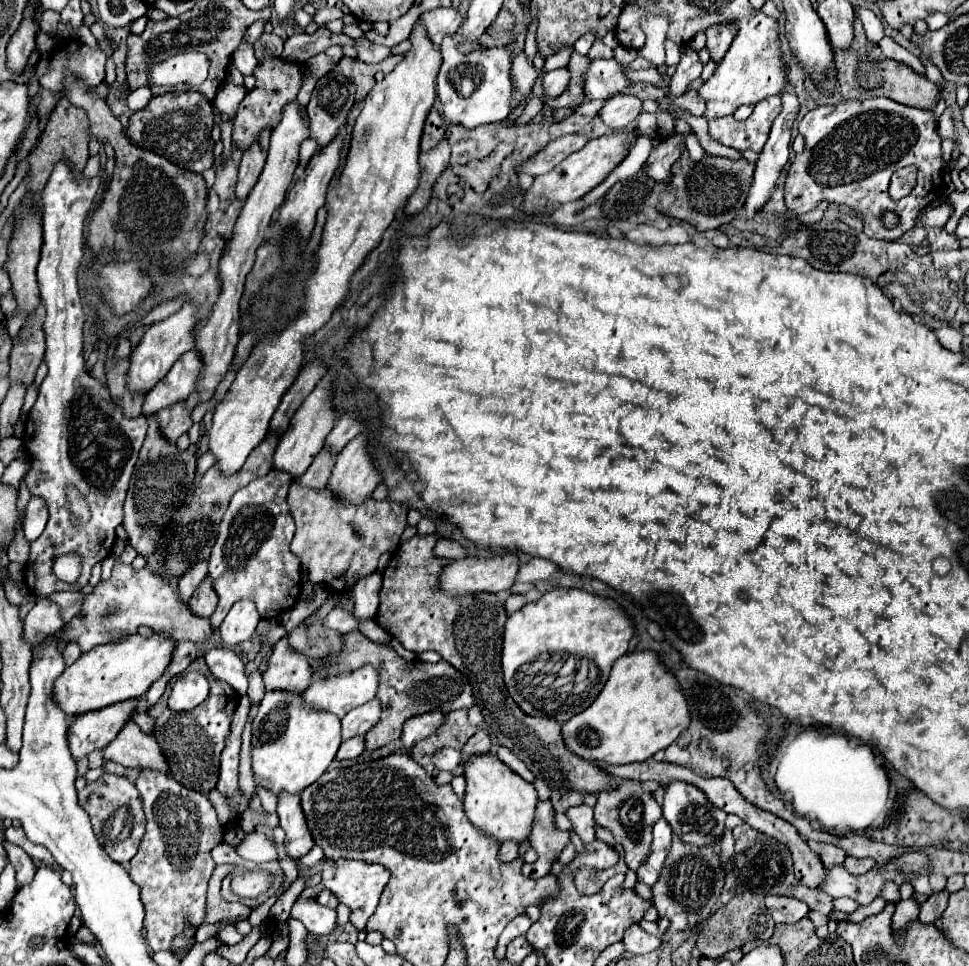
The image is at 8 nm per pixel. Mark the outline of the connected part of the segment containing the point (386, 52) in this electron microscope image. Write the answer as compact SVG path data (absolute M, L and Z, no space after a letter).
M364 36L362 38L356 38L354 40L356 44L354 44L354 48L356 48L356 52L358 52L358 60L362 60L362 62L366 62L366 64L374 64L374 62L380 62L380 60L384 60L386 56L390 56L390 48L386 48L386 46L376 46L376 44L372 44L370 40L366 40Z

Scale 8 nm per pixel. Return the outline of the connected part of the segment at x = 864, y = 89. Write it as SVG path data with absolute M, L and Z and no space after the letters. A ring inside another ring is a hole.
M856 16L854 20L854 42L848 50L840 50L836 52L836 80L840 84L840 94L842 98L856 98L856 100L864 100L864 98L874 98L874 96L884 96L890 98L894 102L906 104L906 106L916 106L916 108L926 108L932 110L938 98L938 88L926 80L926 76L916 74L912 68L908 68L902 62L884 58L878 44L872 44L870 40L866 40L864 30L862 30L862 22Z

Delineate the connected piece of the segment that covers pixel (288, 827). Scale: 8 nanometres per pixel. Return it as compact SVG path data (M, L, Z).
M278 794L278 810L280 826L286 832L286 852L290 858L298 860L300 856L308 854L314 846L314 840L310 836L310 830L306 826L306 818L302 814L300 796L298 794Z

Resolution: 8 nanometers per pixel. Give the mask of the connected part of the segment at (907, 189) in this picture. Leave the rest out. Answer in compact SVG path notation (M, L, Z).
M906 166L896 170L890 182L890 198L900 200L912 192L912 186L916 186L916 166Z

